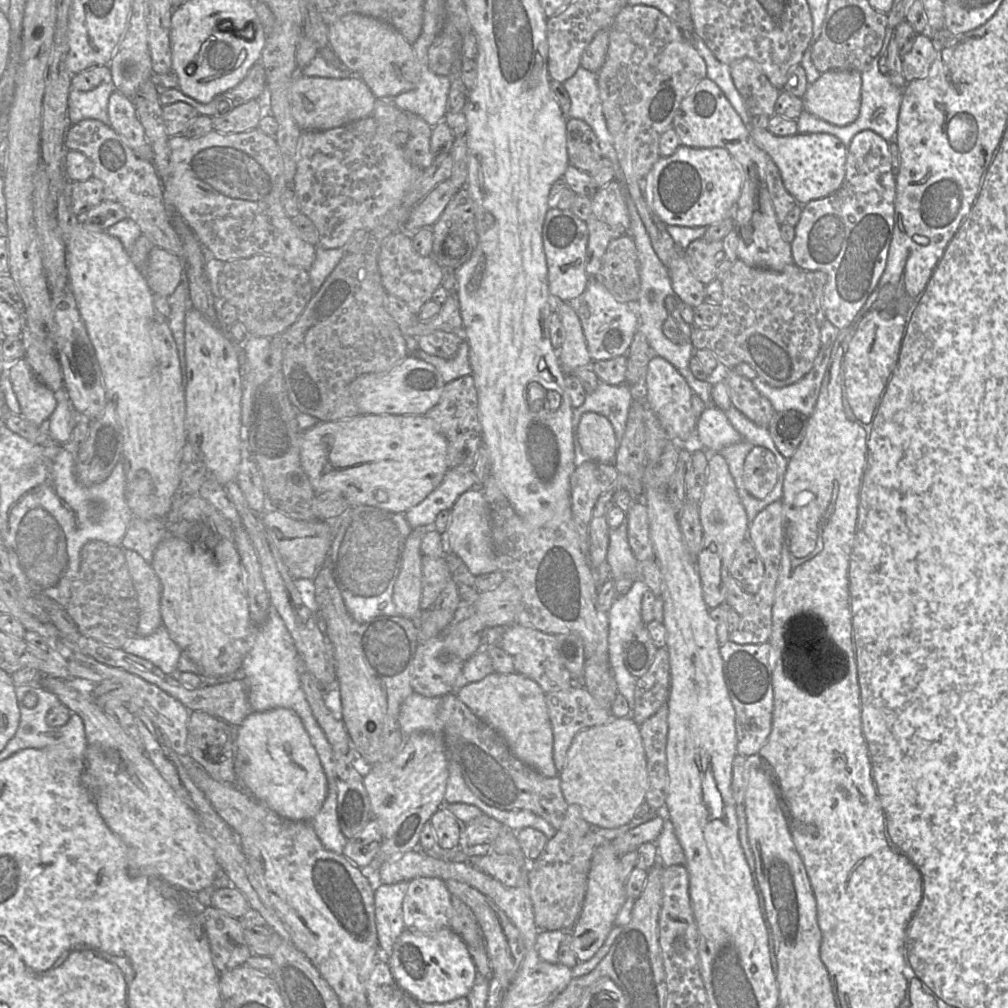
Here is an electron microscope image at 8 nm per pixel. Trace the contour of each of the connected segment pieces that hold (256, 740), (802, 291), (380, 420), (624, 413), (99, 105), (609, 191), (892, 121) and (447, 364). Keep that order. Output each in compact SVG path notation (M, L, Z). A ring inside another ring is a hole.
M291 709L252 711L235 731L236 782L283 818L309 821L328 794L328 780L300 718Z
M737 259L721 281L723 299L721 316L713 328L693 326L690 339L696 350L712 351L720 363L720 369L733 369L740 363L748 363L758 376L773 387L781 388L800 381L813 367L821 346L821 325L825 317L823 310L824 288L827 274L823 271L806 271L795 264L781 271L750 266Z
M356 415L337 421L318 422L301 432L300 460L315 493L340 493L351 506L373 506L405 514L424 500L449 470L447 442L429 415Z
M600 381L597 388L586 395L584 403L574 408L573 426L577 426L581 416L586 412L602 415L611 422L619 445L632 402L632 390L629 385L610 385Z
M103 82L91 91L71 89L67 114L71 124L85 119L98 120L109 126L108 102L115 91L112 82Z
M614 179L597 189L592 197L592 211L586 221L588 244L586 273L595 278L611 241L630 234L630 216L622 184Z
M877 56L871 63L870 67L861 73L862 88L861 88L861 107L858 118L851 124L846 126L836 126L827 121L824 121L813 114L809 113L805 109L797 118L798 133L810 134L810 133L827 133L836 136L847 147L850 145L853 137L863 131L872 130L889 143L891 141L896 142L896 134L898 129L898 118L903 98L903 89L894 86L888 77L881 73L878 66Z
M466 340L461 342L456 355L452 359L442 359L432 356L420 349L417 349L415 353L410 355L433 365L439 371L446 384L472 373L469 362L469 344Z

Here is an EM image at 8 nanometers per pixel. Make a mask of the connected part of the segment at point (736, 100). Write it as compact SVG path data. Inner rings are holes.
M694 35L691 42L705 61L706 77L719 86L743 122L752 129L751 117L754 116L749 115L744 101L733 83L729 65L720 62L699 37Z

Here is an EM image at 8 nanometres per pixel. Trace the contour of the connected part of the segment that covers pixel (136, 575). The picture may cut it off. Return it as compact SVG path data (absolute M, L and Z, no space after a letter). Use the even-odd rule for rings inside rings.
M123 550L138 600L137 635L148 636L163 625L160 609L161 582L150 562L134 550Z

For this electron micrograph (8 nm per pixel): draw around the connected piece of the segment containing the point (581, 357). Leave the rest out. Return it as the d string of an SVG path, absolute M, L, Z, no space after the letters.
M562 301L557 313L566 333L559 350L559 360L563 371L566 374L572 374L576 369L591 367L593 361L588 351L581 321L574 307L569 302Z

